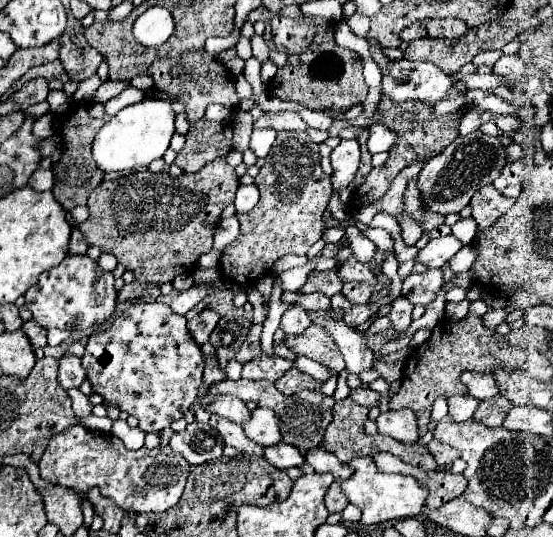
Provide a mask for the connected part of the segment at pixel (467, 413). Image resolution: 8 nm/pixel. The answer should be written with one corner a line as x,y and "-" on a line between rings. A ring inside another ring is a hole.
452,395
448,399
448,405
450,405
450,415
454,421
466,421
474,415
478,401
472,399
470,395

